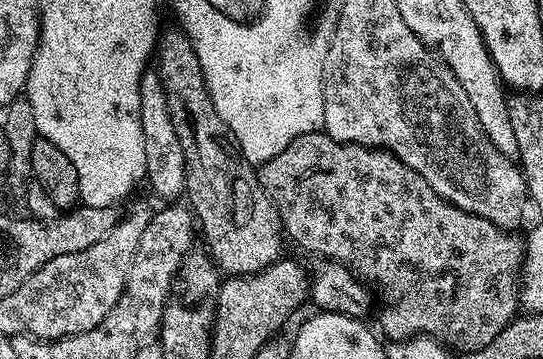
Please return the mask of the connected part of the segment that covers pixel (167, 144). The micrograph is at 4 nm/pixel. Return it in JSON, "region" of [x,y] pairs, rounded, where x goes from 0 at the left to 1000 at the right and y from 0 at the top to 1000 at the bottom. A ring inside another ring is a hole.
{"region":[[[271,195],[262,203],[258,234],[258,340],[265,362],[265,429],[269,432],[267,499],[276,501],[276,524],[298,554],[298,563],[320,563],[343,532],[343,443],[339,407],[324,384],[324,351],[309,318],[306,240],[289,198]]]}

